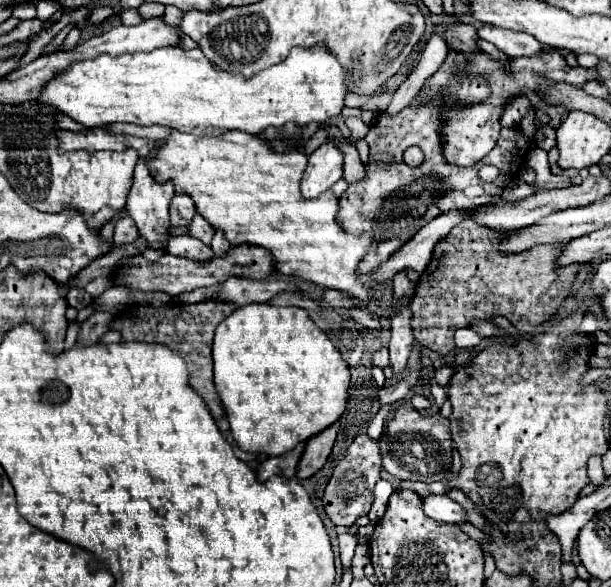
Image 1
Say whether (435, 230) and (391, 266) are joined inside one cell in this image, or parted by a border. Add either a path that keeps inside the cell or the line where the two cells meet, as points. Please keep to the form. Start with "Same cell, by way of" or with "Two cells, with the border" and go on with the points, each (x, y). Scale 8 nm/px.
Same cell, by way of (421, 247)

